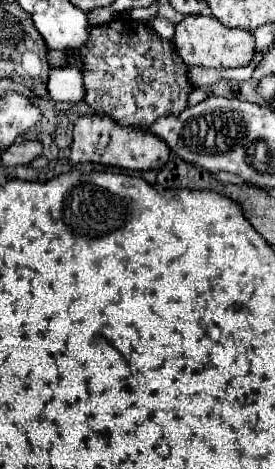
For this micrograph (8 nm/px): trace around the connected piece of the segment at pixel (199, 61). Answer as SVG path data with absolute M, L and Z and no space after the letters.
M185 16L175 26L175 38L173 44L177 48L177 54L183 58L187 66L205 66L205 68L235 68L235 66L247 66L253 60L255 54L255 40L253 34L239 28L227 28L215 16Z

